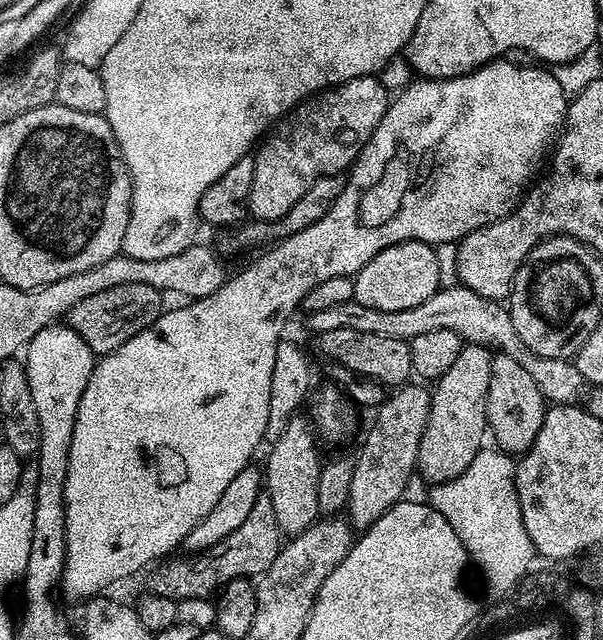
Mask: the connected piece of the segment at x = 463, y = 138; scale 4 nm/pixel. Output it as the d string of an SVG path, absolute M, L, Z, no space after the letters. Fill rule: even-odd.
M510 60L487 62L469 74L461 74L459 78L414 80L418 82L412 83L399 98L397 95L391 101L380 124L366 140L366 146L350 167L343 191L336 196L335 202L324 216L302 231L288 235L277 244L271 245L271 250L267 254L260 255L235 278L227 277L222 287L212 296L187 301L182 304L186 306L178 306L175 310L167 309L159 314L147 330L141 330L136 336L129 338L123 346L105 355L95 365L88 380L88 388L84 388L80 408L76 412L76 428L72 432L72 448L68 456L68 480L64 480L66 563L62 569L60 594L81 603L109 591L106 589L113 582L118 582L121 578L130 578L137 570L145 571L151 564L173 555L173 550L185 543L188 532L192 532L192 528L196 528L196 524L200 524L200 520L204 520L204 516L208 516L208 512L216 508L216 500L224 496L224 488L228 488L228 484L232 484L232 480L236 480L236 476L240 476L240 472L251 465L250 457L253 456L254 449L260 444L263 445L265 428L269 424L269 388L277 344L284 338L282 329L285 328L286 321L293 316L294 309L297 311L301 307L304 296L308 296L308 292L316 288L316 284L324 284L324 280L336 276L348 278L357 275L359 270L363 270L376 255L384 252L384 248L389 246L401 242L457 244L481 226L490 226L514 213L527 189L526 181L533 176L534 169L542 162L542 157L545 154L547 157L548 151L555 145L563 129L568 109L568 94L566 98L556 75L549 74L546 70L537 70L534 66L513 66L506 61Z

